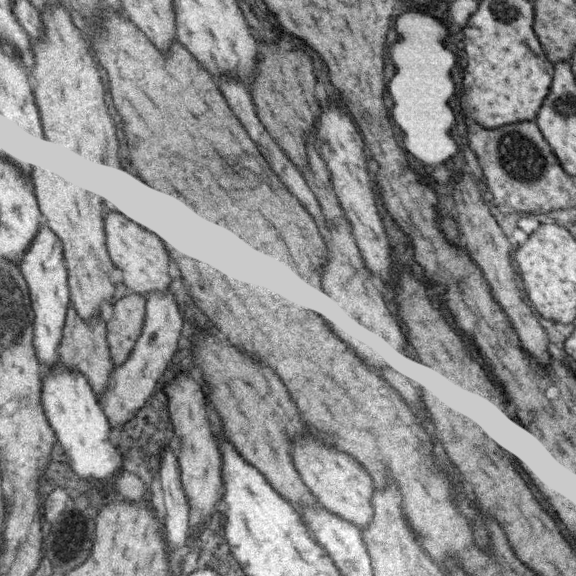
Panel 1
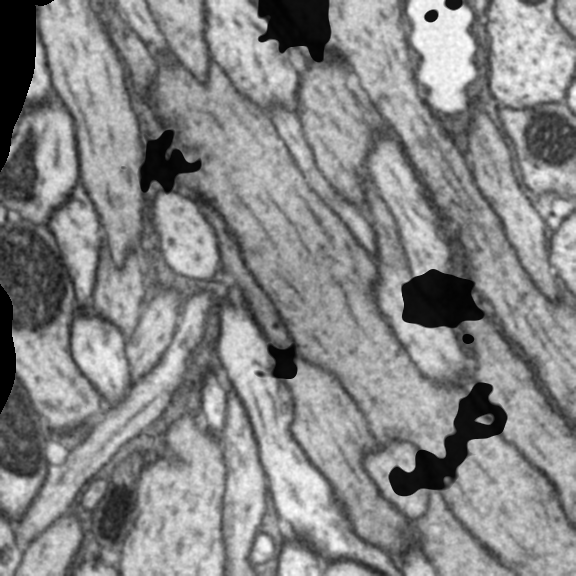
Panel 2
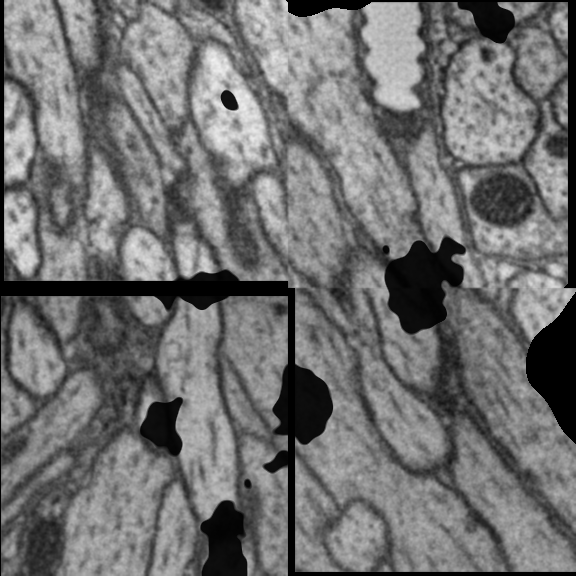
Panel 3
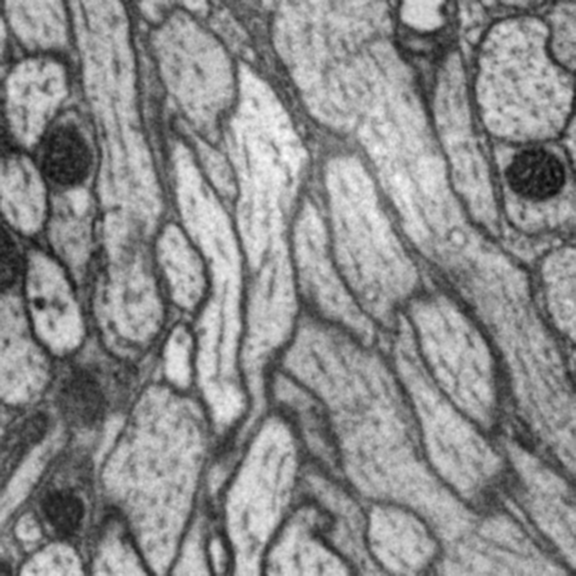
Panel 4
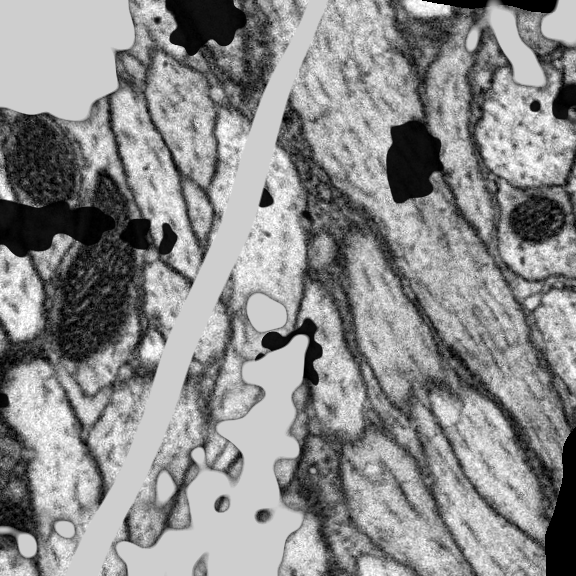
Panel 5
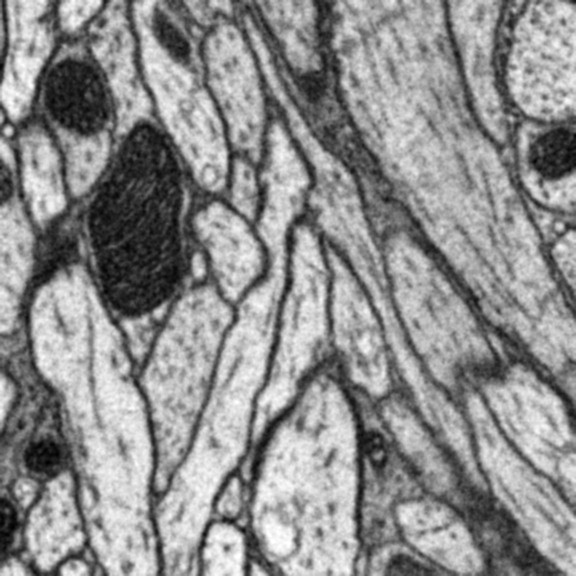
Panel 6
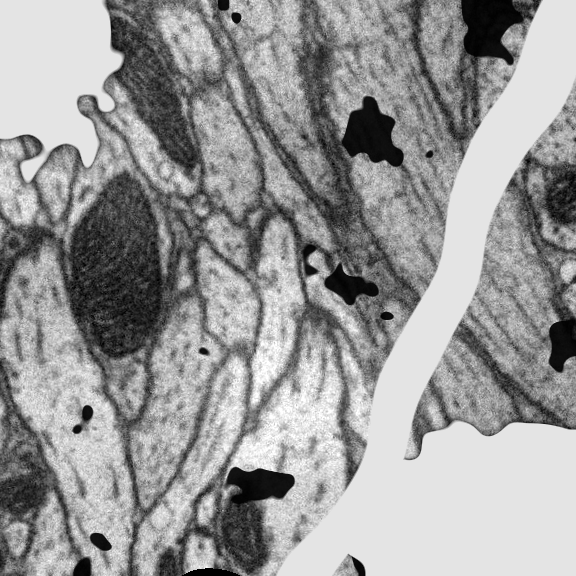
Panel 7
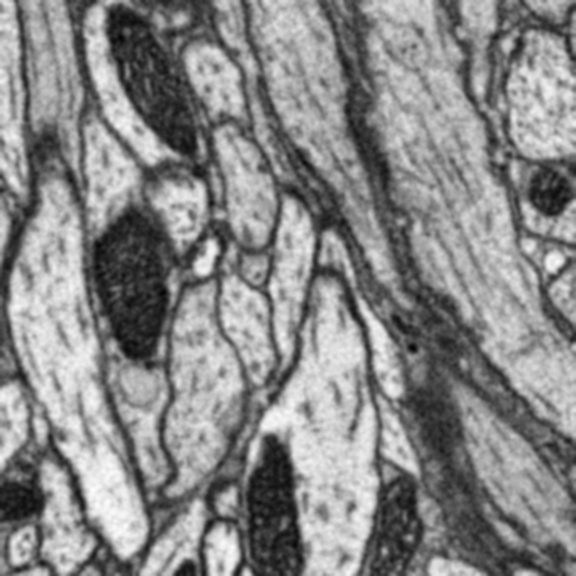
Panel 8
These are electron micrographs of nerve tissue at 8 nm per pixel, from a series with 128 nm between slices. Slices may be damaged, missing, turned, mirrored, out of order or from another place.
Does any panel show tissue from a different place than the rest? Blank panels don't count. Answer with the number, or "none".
none

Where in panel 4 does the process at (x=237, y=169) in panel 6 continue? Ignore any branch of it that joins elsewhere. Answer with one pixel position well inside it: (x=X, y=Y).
(x=217, y=169)

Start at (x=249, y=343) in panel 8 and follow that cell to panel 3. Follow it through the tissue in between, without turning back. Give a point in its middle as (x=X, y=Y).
(x=149, y=270)

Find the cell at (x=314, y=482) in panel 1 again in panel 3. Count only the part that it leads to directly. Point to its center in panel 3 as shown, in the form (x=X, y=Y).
(x=357, y=542)

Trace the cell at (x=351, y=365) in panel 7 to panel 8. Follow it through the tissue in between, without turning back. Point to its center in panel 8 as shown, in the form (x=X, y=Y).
(x=394, y=447)

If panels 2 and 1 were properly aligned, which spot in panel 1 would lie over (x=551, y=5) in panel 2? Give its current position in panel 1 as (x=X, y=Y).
(x=533, y=29)

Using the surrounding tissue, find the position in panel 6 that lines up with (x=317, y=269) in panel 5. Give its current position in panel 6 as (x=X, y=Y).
(x=329, y=197)

